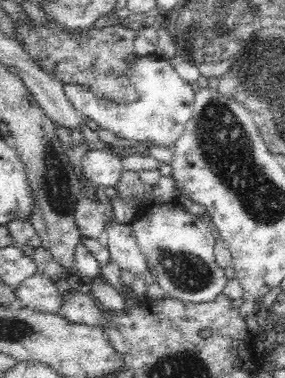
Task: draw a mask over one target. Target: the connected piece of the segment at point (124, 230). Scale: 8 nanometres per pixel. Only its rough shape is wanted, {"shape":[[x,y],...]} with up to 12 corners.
{"shape":[[107,219],[102,237],[121,271],[156,281],[130,224]]}

